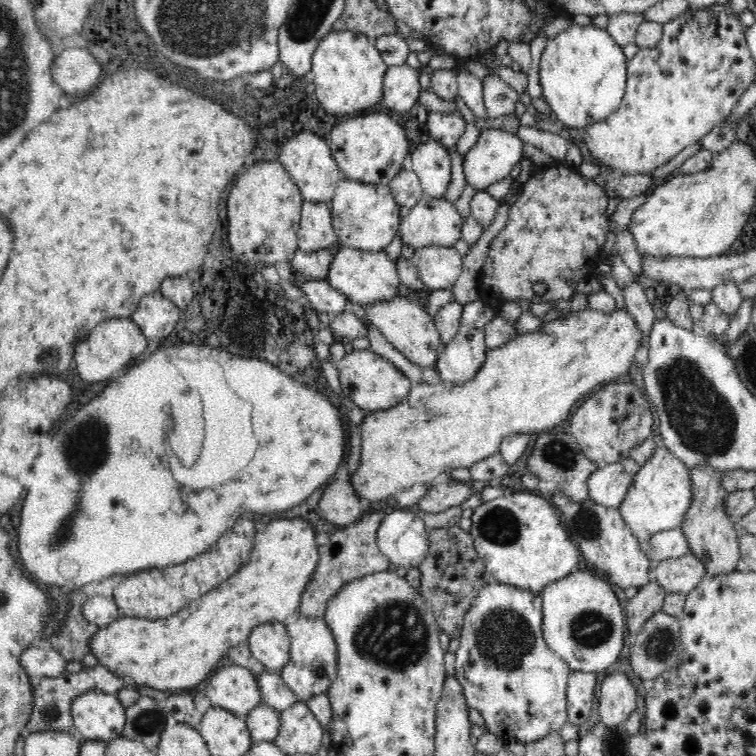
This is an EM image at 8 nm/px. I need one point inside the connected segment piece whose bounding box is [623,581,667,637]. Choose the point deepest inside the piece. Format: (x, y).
(646, 602)

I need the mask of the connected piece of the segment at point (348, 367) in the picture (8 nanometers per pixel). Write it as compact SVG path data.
M371 348L354 349L346 353L336 362L338 369L340 388L358 408L365 413L388 410L400 404L410 392L412 382L403 372L400 372L392 363L376 354Z

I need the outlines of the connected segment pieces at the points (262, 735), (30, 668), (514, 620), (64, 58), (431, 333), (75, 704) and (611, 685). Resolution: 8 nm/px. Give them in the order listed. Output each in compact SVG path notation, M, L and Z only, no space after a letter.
M256 705L246 716L246 725L254 742L273 742L280 728L279 714L271 706Z
M26 648L26 652L20 653L20 665L32 681L45 677L56 678L66 671L66 661L60 652L53 649Z
M490 582L481 588L478 592L478 596L474 599L470 610L466 613L462 631L460 634L460 648L456 651L456 679L458 683L462 685L463 696L466 697L467 706L471 706L476 709L484 719L488 733L494 734L496 737L502 739L514 739L521 743L530 743L535 740L540 740L550 734L559 731L568 724L566 715L566 688L568 682L568 676L571 674L570 667L567 666L566 662L562 661L546 644L543 639L543 600L540 594L533 593L521 588L509 585L509 584L498 584L498 582Z
M86 48L58 52L49 66L54 82L67 94L90 93L100 80L101 64Z
M400 295L390 296L388 300L374 300L360 306L362 312L366 313L370 324L378 329L388 342L391 342L398 351L402 352L404 357L420 366L422 372L426 374L426 380L436 381L435 364L442 346L444 345L439 337L438 329L434 325L434 321L425 312L425 308L412 299Z
M89 691L74 698L71 704L73 731L85 740L106 740L122 737L126 723L126 710L114 694Z
M613 672L600 684L598 716L603 730L622 726L636 712L637 690L627 676Z

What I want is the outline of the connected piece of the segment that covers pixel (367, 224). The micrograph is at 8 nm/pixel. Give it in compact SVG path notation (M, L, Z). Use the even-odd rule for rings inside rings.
M344 179L330 203L332 224L340 246L362 251L389 251L396 243L403 209L394 201L388 185L370 185Z

